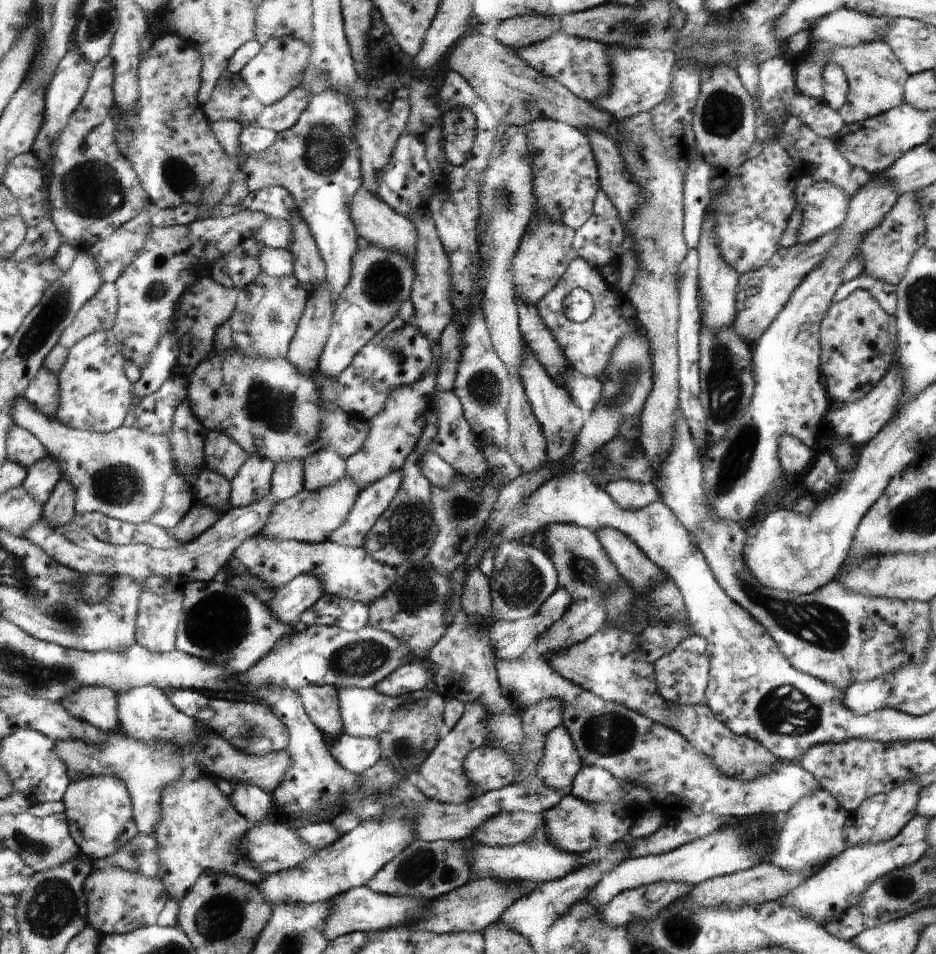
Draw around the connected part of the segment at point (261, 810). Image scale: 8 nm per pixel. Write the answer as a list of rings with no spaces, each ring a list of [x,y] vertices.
[[[238,784],[232,800],[234,800],[234,806],[238,806],[238,810],[244,816],[248,816],[252,822],[260,822],[262,818],[266,818],[272,806],[270,796],[254,784]]]

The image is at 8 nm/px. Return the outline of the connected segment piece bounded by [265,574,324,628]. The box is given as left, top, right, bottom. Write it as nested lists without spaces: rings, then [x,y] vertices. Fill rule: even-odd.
[[[302,575],[276,589],[274,596],[265,605],[276,620],[297,628],[300,617],[323,593],[322,584],[316,580],[316,576]]]

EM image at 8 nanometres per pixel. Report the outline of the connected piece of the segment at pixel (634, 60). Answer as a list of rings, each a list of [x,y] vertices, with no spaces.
[[[610,46],[607,50],[608,60],[612,62],[612,86],[600,96],[594,106],[612,114],[617,121],[632,118],[640,112],[650,112],[656,104],[662,103],[669,96],[668,89],[674,80],[675,53],[666,50],[650,50],[649,48],[622,48]]]

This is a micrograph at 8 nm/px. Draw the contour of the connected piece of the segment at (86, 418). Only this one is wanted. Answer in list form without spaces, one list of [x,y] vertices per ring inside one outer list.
[[[112,329],[96,331],[80,341],[71,350],[59,379],[62,388],[60,422],[72,428],[96,432],[112,432],[124,426],[134,404],[134,384],[126,374],[124,348]]]

